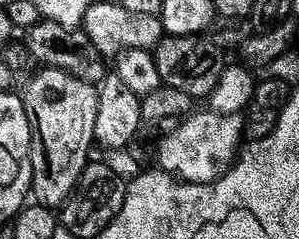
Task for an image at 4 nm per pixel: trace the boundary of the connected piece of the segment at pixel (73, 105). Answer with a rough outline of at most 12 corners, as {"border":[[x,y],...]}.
{"border":[[41,66],[23,84],[37,204],[72,196],[98,87]]}

